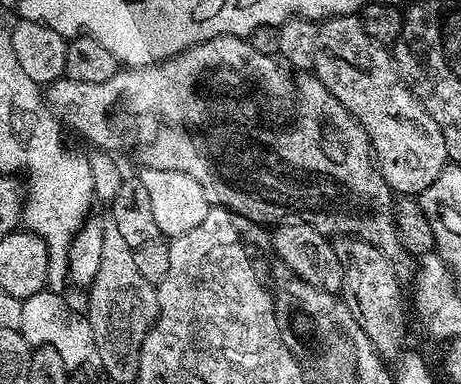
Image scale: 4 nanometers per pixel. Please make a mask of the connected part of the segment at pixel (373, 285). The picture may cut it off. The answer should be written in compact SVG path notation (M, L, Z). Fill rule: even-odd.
M340 236L333 241L336 258L340 258L344 270L344 282L340 298L348 306L352 318L368 334L372 346L383 358L397 358L402 355L406 340L403 331L406 320L402 310L402 288L398 276L389 264L387 253L376 246L356 239L355 236Z

